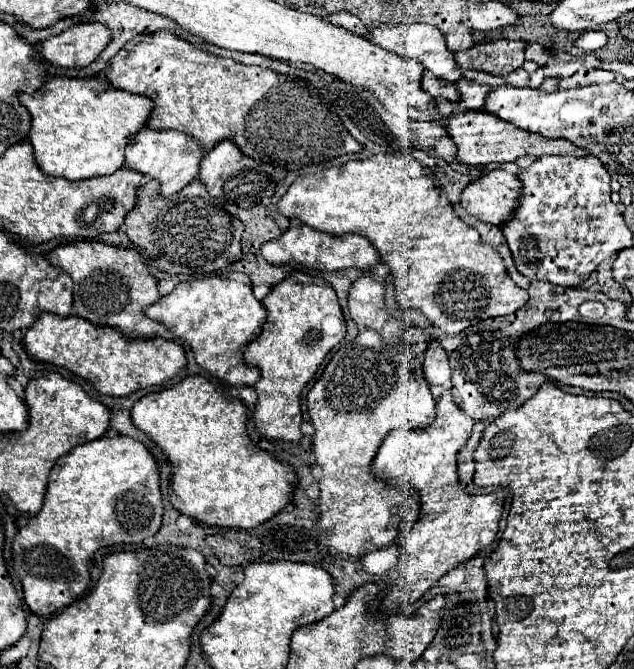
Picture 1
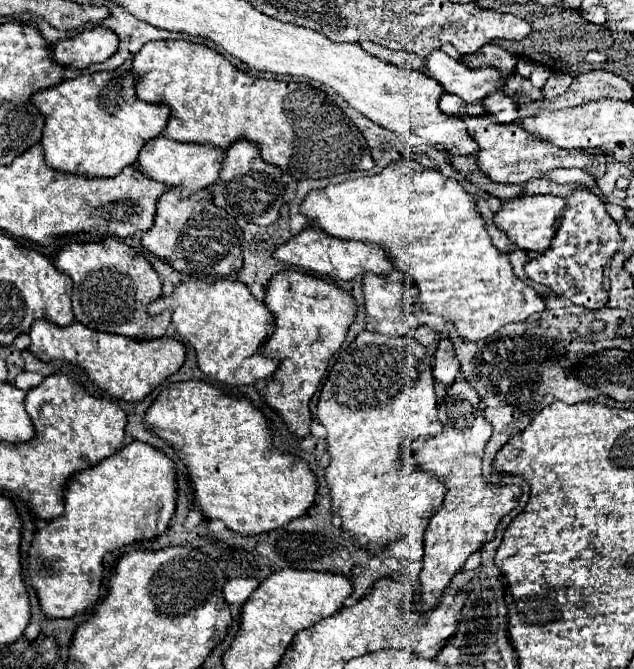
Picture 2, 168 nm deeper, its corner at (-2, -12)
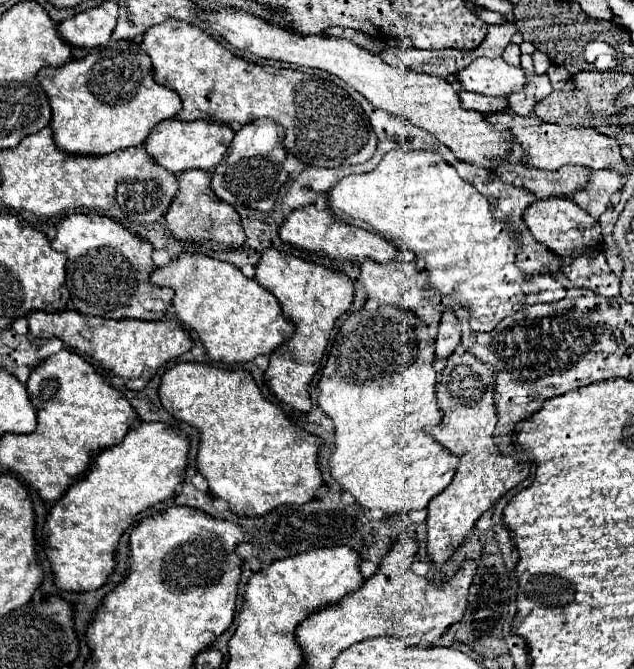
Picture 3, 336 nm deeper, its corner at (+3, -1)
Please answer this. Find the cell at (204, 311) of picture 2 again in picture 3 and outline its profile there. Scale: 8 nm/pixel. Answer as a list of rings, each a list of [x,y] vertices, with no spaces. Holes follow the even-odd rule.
[[[183,252],[165,267],[151,273],[151,283],[175,291],[173,307],[179,321],[199,333],[207,355],[217,363],[243,363],[271,353],[287,341],[295,327],[283,315],[277,299],[255,279],[245,277],[235,265],[200,252]]]

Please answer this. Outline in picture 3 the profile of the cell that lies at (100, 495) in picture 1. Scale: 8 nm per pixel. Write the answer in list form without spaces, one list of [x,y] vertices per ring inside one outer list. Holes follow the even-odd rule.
[[[141,423],[117,447],[101,451],[89,471],[53,505],[44,525],[45,553],[63,591],[99,589],[115,571],[115,551],[135,515],[177,493],[187,469],[189,441],[165,423]]]

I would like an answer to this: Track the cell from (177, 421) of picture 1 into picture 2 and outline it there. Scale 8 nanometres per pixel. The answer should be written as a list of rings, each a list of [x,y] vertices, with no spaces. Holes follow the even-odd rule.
[[[198,380],[176,382],[164,388],[154,404],[146,410],[144,426],[148,432],[160,436],[176,448],[190,474],[190,480],[196,486],[196,504],[206,520],[218,518],[232,532],[254,536],[276,530],[290,520],[306,514],[306,510],[314,502],[316,476],[310,472],[304,460],[282,454],[272,446],[266,418],[246,398],[236,398],[236,394]]]

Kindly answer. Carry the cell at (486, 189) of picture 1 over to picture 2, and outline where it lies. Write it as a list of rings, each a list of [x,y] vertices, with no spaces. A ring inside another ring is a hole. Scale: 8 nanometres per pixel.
[[[520,194],[516,198],[506,200],[506,204],[500,206],[500,210],[494,214],[496,228],[504,230],[512,244],[516,244],[522,250],[530,252],[542,252],[548,248],[552,240],[552,232],[556,232],[556,222],[560,222],[560,212],[564,208],[564,198],[552,196],[552,194]]]

